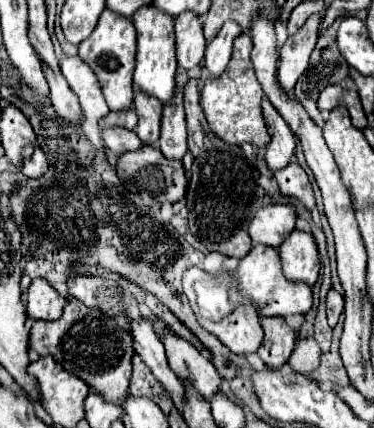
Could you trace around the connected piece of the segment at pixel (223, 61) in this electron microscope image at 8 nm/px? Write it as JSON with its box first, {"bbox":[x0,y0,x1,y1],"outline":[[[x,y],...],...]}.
{"bbox":[203,20,241,78],"outline":[[[229,20],[223,24],[223,28],[215,36],[215,40],[209,42],[209,46],[205,50],[205,62],[203,62],[205,68],[209,70],[209,78],[219,78],[225,72],[225,68],[231,60],[233,40],[239,34],[241,34],[241,28]]]}

